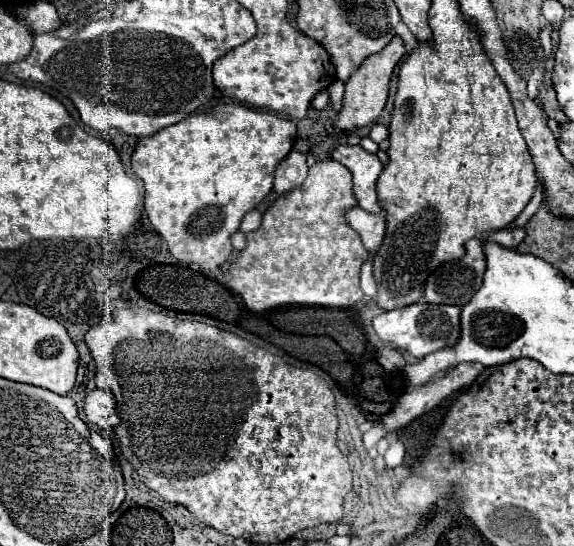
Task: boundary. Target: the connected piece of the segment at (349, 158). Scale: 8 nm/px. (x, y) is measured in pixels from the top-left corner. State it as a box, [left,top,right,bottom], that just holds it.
[332,145,384,213]

